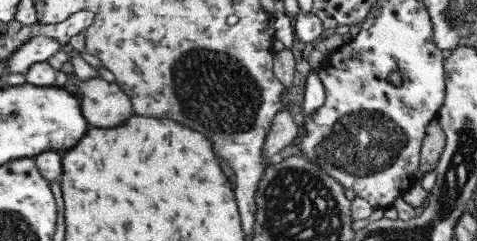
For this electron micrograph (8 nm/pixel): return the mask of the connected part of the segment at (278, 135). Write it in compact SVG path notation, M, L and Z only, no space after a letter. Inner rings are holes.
M287 109L280 110L271 121L271 130L266 135L264 146L262 146L262 157L268 164L272 154L280 152L298 135L298 128L292 120Z

